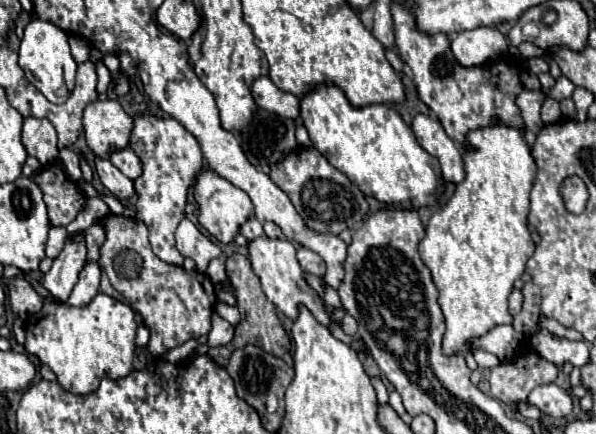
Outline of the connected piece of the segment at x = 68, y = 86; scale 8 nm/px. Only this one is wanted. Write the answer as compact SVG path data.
M32 18L30 24L24 28L22 44L18 50L18 64L24 70L30 84L34 84L50 102L66 102L70 92L74 90L74 78L76 78L76 62L70 54L68 36L64 30L54 26L52 22Z

